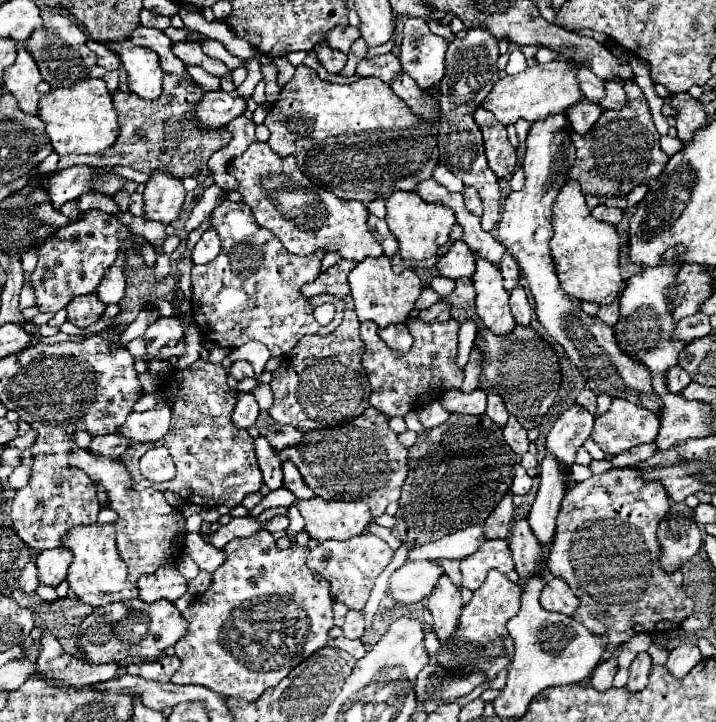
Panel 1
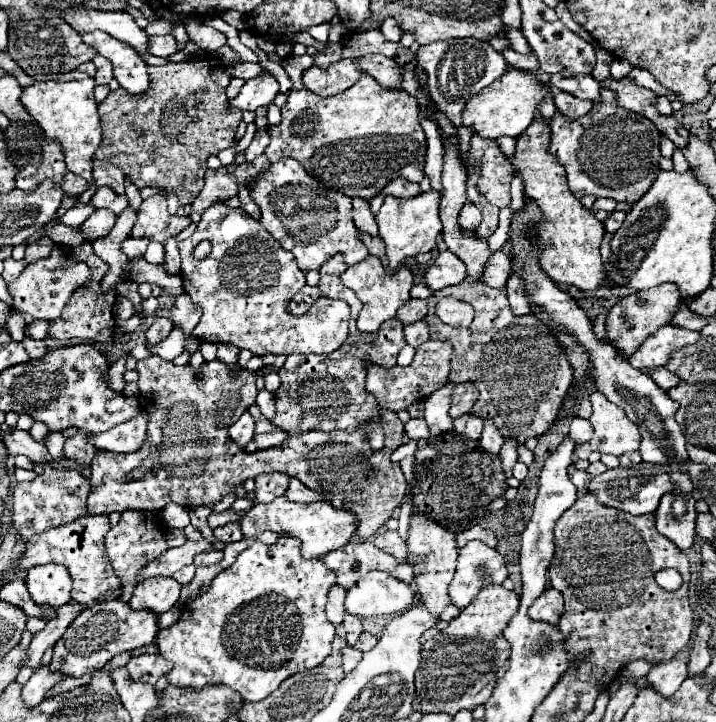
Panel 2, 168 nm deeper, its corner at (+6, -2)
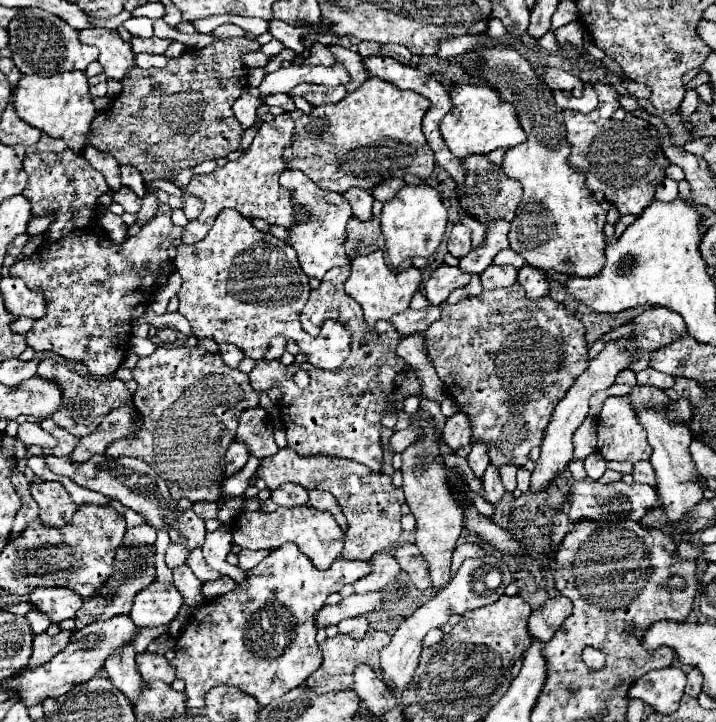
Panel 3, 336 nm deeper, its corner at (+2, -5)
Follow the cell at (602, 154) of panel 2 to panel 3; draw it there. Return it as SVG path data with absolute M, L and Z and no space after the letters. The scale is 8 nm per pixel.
M598 85L598 107L588 113L564 111L566 121L566 139L572 149L568 163L584 171L586 187L596 193L602 191L604 197L620 211L620 215L640 215L644 205L654 199L656 187L666 177L666 167L670 165L664 157L660 145L660 133L630 133L642 129L638 125L640 117L628 115L616 101L616 89L612 85Z

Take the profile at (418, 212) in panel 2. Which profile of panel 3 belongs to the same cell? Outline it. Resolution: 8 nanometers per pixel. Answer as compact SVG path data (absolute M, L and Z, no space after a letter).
M406 185L404 189L400 189L398 197L384 203L384 209L380 215L382 235L386 239L386 251L388 251L390 263L394 267L400 267L404 259L430 257L444 237L446 223L448 223L446 207L442 205L440 193L436 189L428 185Z

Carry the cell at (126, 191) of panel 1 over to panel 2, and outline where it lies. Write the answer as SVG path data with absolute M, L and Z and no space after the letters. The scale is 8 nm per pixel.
M94 162L92 178L94 184L110 186L116 194L124 194L124 172L118 166L112 166L108 162Z

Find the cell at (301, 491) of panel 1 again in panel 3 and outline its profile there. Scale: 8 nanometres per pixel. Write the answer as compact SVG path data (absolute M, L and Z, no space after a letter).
M308 491L308 505L320 511L330 511L334 515L334 519L338 521L338 525L342 529L346 529L346 517L340 511L340 505L336 503L336 497L332 497L332 493L324 493L324 491Z

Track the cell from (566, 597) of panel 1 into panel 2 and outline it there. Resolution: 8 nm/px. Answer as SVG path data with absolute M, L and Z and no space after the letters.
M546 588L544 594L530 606L528 616L532 620L540 620L540 622L548 622L548 624L558 624L562 612L564 612L562 594L558 590L554 590L554 588Z

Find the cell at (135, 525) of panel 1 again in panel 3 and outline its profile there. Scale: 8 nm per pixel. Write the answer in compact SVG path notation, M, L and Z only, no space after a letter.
M22 423L18 427L18 439L28 445L40 445L40 447L56 447L56 437L52 437L48 431L44 431L38 423Z

